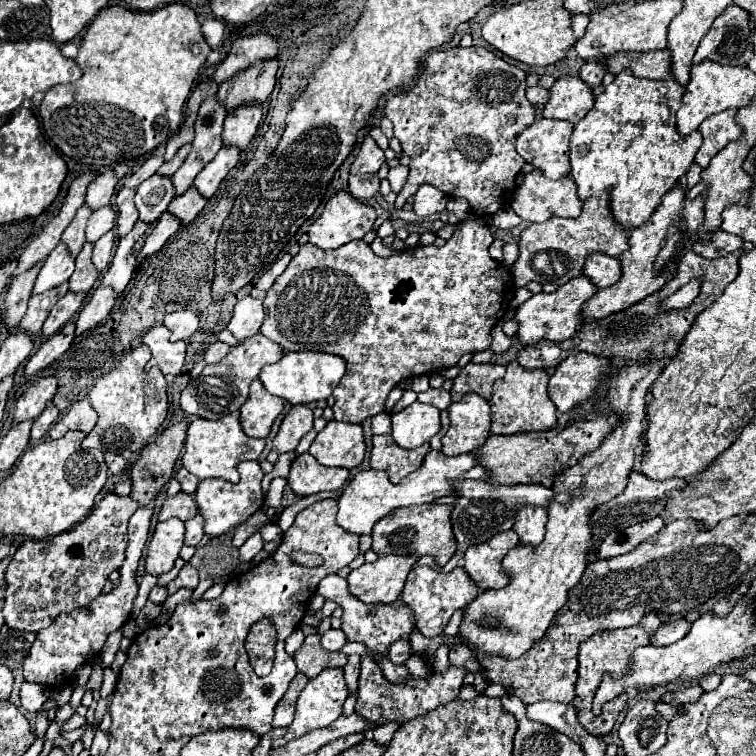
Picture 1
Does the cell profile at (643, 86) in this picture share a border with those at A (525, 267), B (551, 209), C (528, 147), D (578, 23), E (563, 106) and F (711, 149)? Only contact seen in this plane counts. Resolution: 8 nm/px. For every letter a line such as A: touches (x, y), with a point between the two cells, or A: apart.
A: touches (609, 208)
B: touches (576, 188)
C: touches (568, 150)
D: apart
E: touches (587, 112)
F: touches (700, 144)

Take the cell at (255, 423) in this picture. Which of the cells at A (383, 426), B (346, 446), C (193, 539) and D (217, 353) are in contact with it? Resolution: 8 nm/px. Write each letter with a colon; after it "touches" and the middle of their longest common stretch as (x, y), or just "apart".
A: apart
B: apart
C: apart
D: apart

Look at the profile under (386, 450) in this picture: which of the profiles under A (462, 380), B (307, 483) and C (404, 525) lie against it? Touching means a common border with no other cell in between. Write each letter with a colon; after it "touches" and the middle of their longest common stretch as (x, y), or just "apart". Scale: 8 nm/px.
A: apart
B: apart
C: apart

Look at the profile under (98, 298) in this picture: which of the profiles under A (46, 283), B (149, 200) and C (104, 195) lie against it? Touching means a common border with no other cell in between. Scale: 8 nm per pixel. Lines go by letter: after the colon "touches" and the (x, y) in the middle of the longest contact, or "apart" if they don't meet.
A: apart
B: apart
C: apart

